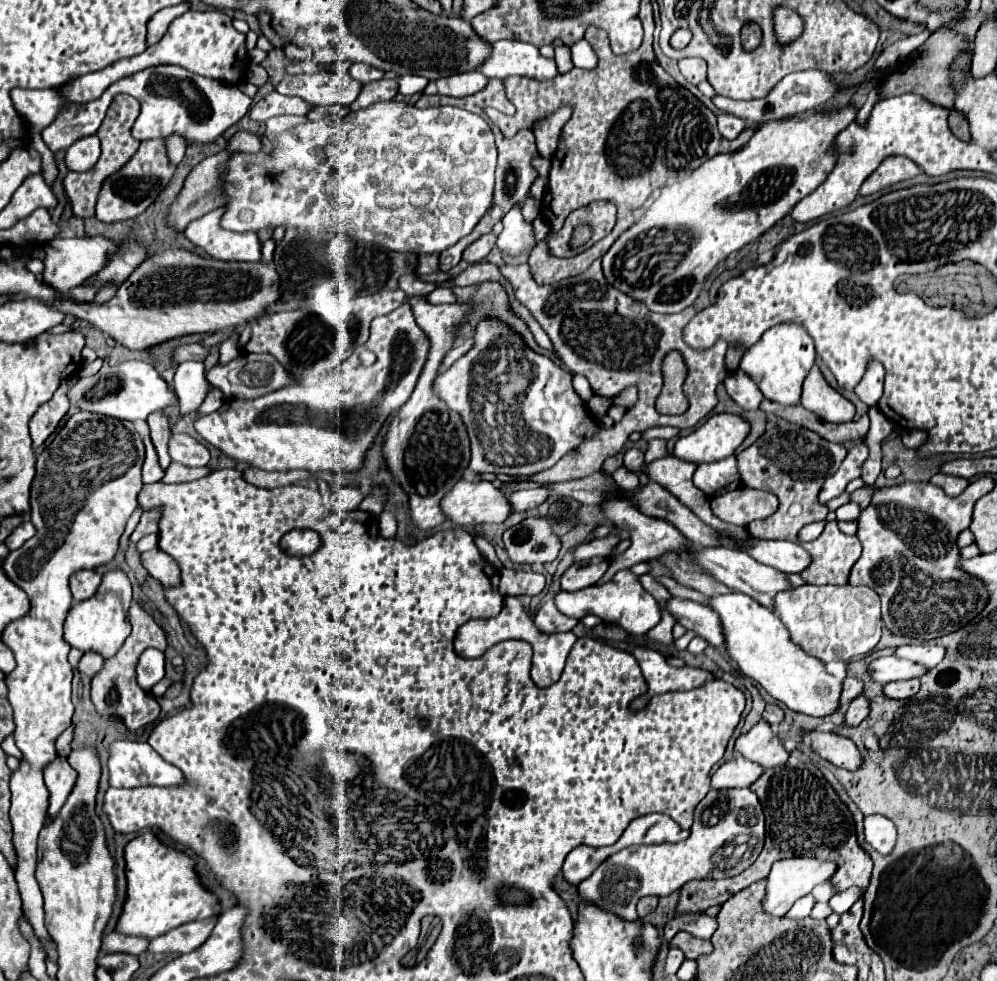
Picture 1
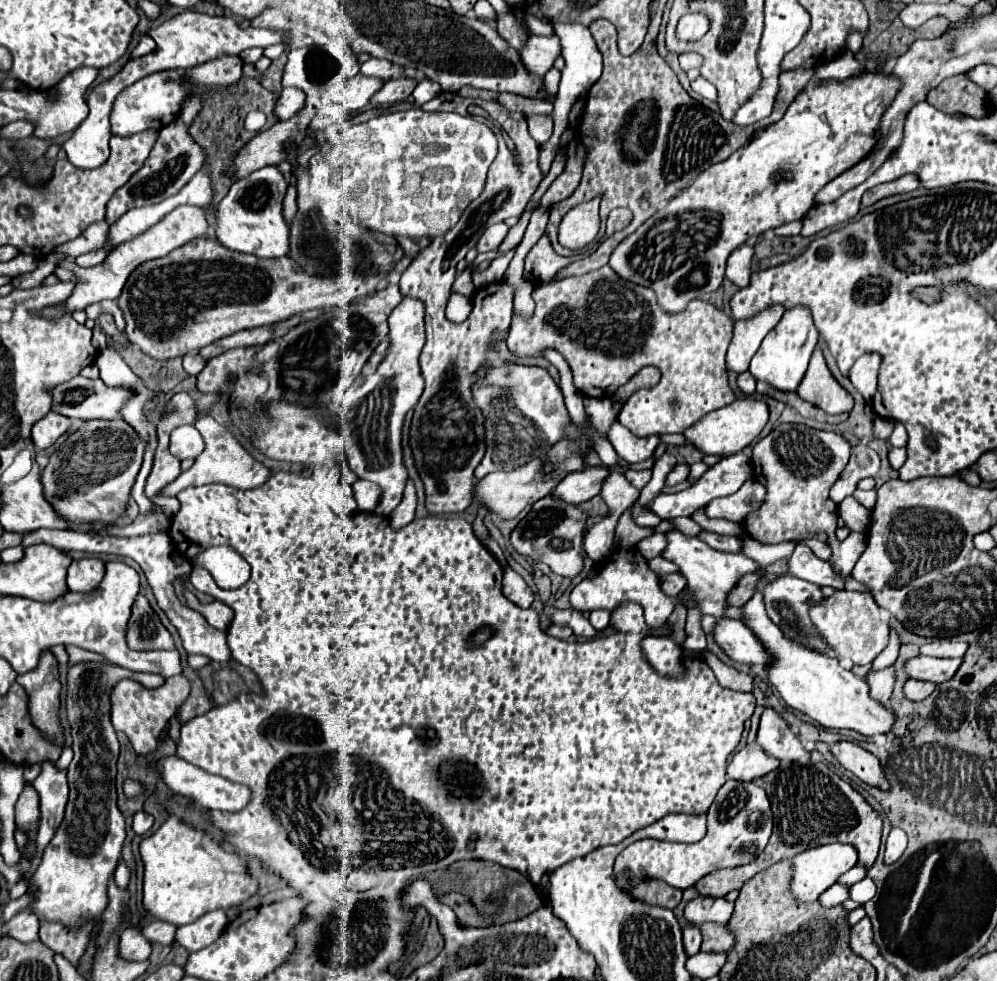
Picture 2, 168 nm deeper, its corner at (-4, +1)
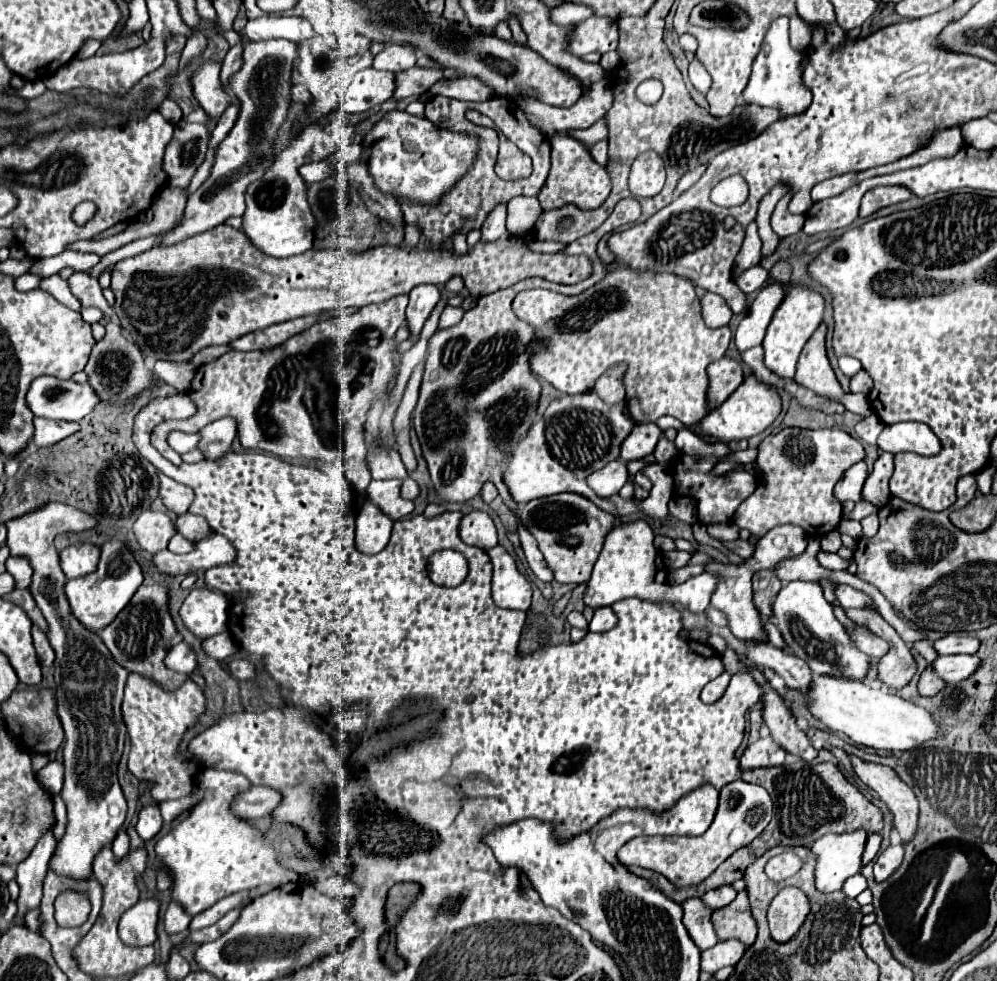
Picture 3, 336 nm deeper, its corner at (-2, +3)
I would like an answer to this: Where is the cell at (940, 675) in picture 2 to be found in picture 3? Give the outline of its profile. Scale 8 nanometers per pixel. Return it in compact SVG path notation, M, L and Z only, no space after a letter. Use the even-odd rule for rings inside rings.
M959 654L959 656L937 656L929 666L935 668L937 676L947 684L957 684L969 678L977 670L979 662L981 660L973 654Z

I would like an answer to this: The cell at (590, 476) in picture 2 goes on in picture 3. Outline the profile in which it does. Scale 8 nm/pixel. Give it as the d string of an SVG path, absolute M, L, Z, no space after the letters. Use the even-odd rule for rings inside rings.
M613 460L611 464L603 466L601 470L595 470L591 476L587 476L587 484L593 492L597 492L597 496L607 498L617 494L623 484L627 482L629 472L625 468L625 464L621 460Z

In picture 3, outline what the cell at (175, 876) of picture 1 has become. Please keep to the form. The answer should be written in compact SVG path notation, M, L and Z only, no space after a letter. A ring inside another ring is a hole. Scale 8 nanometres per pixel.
M205 768L193 786L197 804L191 808L187 818L173 826L173 830L161 836L155 844L157 862L165 866L173 878L169 888L171 900L181 904L189 916L207 910L217 900L235 892L253 890L263 884L283 886L299 880L295 872L285 870L277 862L277 852L263 840L261 832L231 814L229 806L233 796L249 786L251 782L237 772Z

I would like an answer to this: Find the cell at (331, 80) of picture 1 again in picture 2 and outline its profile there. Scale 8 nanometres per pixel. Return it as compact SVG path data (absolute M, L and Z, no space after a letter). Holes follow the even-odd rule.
M357 74L353 76L351 80L347 80L347 86L345 86L345 108L349 112L359 112L363 108L367 108L371 96L381 90L383 86L383 80L381 78L373 78L373 76L363 76L363 74Z

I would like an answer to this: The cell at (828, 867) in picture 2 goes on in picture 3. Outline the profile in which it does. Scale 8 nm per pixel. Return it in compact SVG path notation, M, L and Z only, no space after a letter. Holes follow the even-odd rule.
M855 830L851 834L827 834L811 844L815 856L815 888L819 892L833 892L843 882L861 870L861 854L867 832Z

